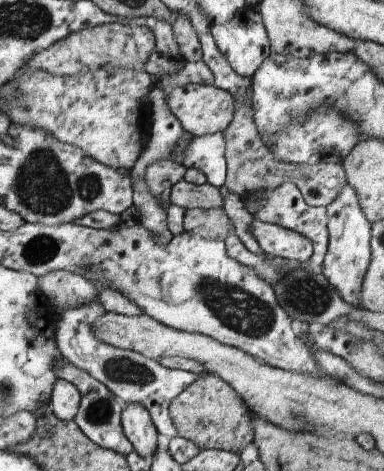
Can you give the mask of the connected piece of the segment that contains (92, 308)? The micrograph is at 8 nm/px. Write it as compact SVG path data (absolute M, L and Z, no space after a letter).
M99 301L84 304L70 310L57 310L59 313L56 325L56 342L62 357L76 368L86 371L92 378L99 381L123 401L140 403L150 413L151 419L165 437L173 439L179 434L170 415L171 402L195 381L198 376L190 371L168 368L157 360L145 357L133 350L113 347L105 342L100 343L94 332L94 322L100 320L106 309Z

